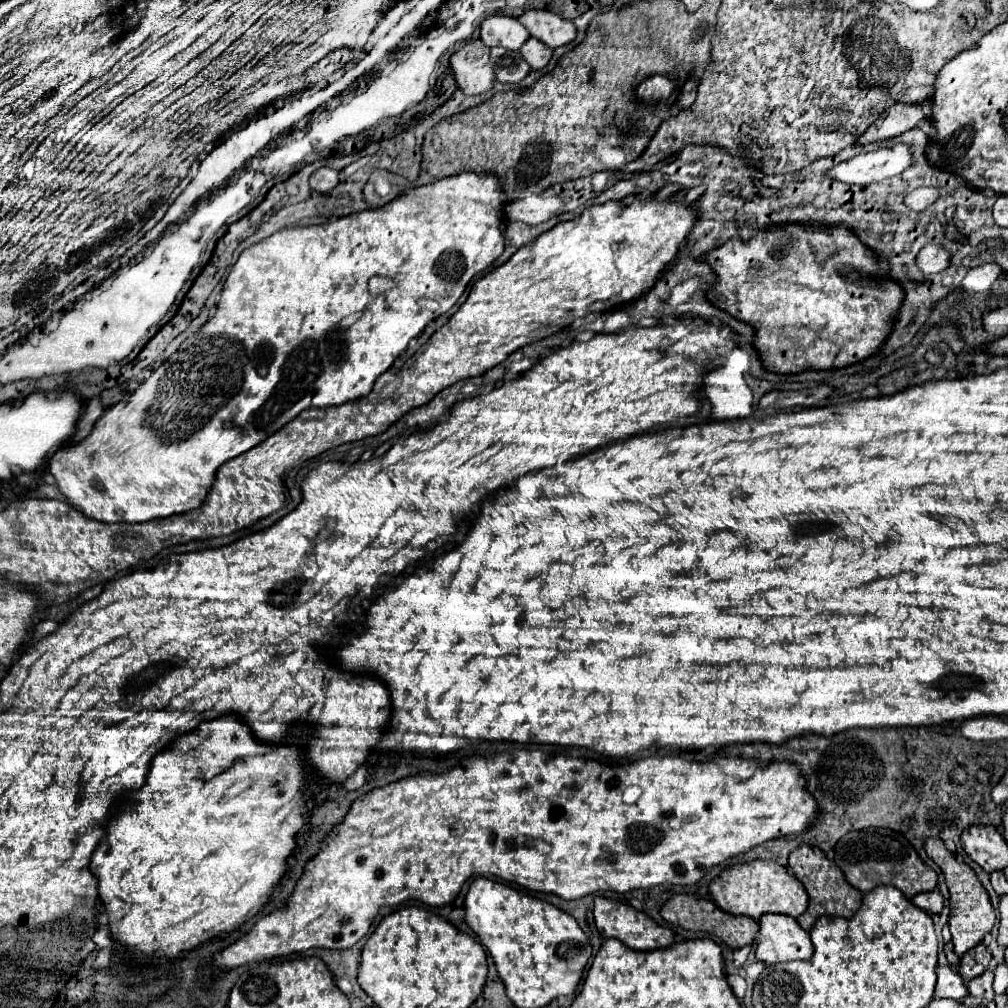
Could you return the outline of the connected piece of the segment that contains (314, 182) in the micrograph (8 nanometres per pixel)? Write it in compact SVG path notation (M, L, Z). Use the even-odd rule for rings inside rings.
M319 167L313 175L311 175L311 189L315 193L331 193L335 189L335 185L339 183L339 173L331 167Z

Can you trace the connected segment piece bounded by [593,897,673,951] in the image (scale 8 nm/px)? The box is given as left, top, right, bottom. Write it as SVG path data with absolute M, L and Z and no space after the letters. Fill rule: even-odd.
M595 897L595 925L603 939L619 939L631 949L651 951L669 947L673 943L673 931L649 921L641 911L619 901L607 901Z

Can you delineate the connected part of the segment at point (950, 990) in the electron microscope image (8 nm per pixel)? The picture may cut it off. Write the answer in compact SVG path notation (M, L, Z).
M937 967L937 987L935 987L935 997L949 997L949 999L963 999L967 997L967 985L961 979L959 973L955 973L953 969L945 967Z

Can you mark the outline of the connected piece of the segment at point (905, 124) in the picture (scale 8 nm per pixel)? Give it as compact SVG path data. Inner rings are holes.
M895 103L893 107L885 109L877 117L873 127L869 127L869 131L865 131L865 137L861 137L857 141L857 145L865 145L865 143L871 143L871 141L903 135L905 131L917 127L919 121L923 121L923 119L925 117L921 113L919 103Z

